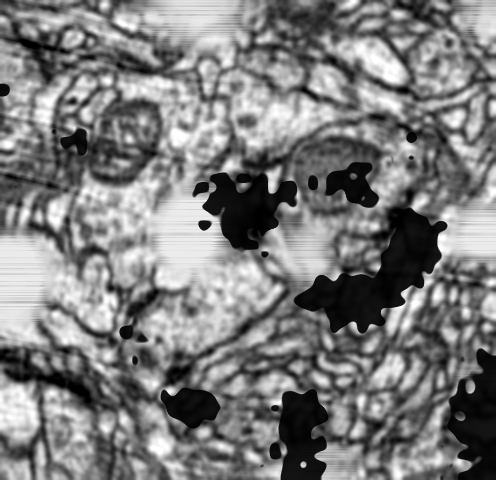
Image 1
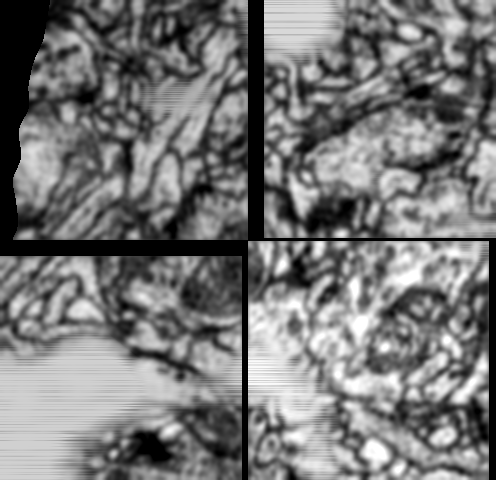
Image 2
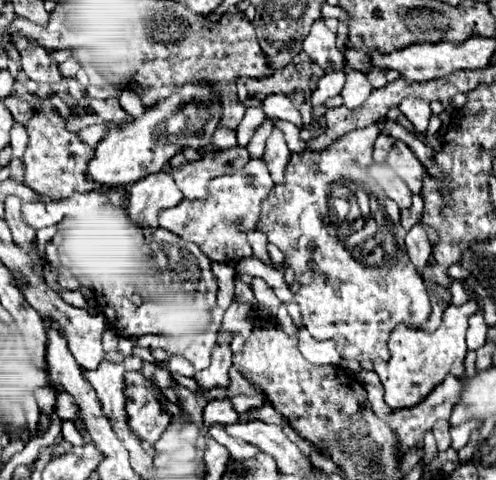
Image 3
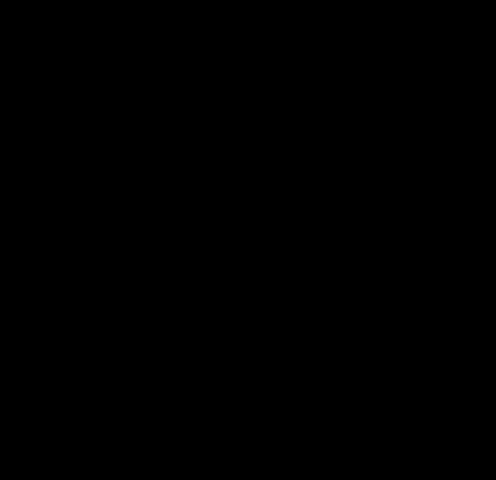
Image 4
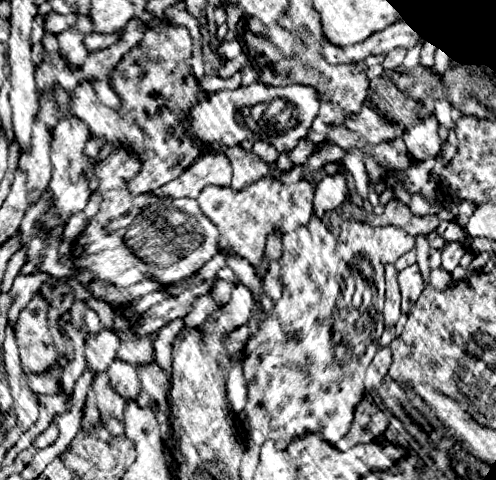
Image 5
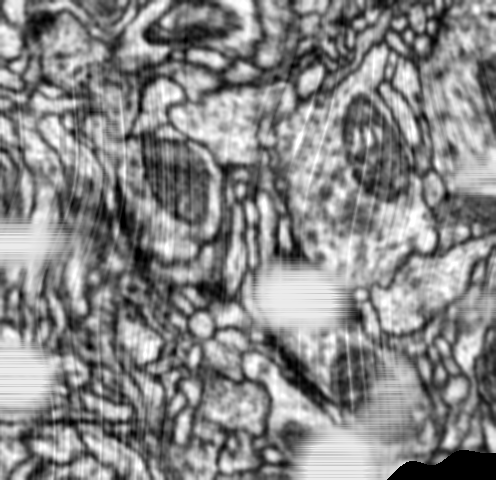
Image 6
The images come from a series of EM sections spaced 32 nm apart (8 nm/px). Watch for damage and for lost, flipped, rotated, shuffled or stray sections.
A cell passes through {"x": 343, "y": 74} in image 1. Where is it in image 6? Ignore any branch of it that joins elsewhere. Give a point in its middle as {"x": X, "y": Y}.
{"x": 163, "y": 93}

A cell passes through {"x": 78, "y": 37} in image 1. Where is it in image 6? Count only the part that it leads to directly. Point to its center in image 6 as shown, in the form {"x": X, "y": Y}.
{"x": 416, "y": 15}

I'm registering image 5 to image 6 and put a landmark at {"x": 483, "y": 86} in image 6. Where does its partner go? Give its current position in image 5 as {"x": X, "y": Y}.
{"x": 470, "y": 340}

